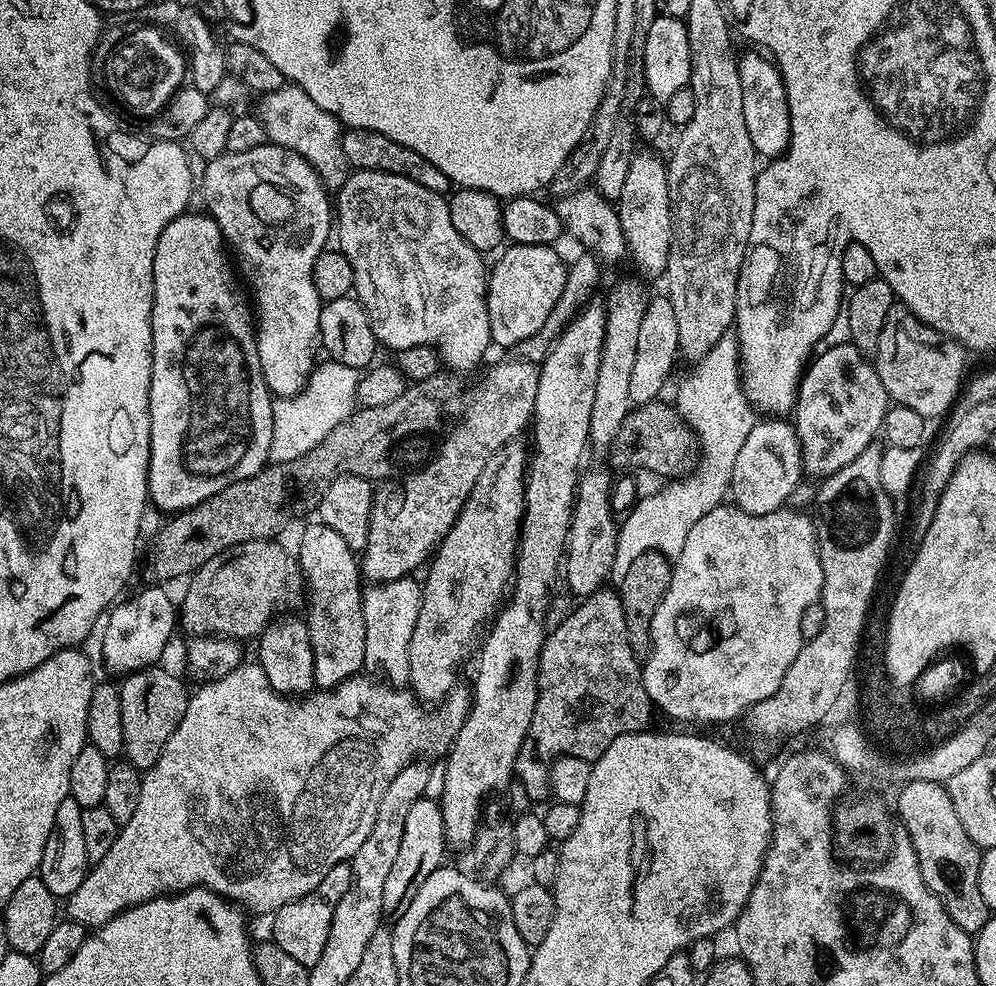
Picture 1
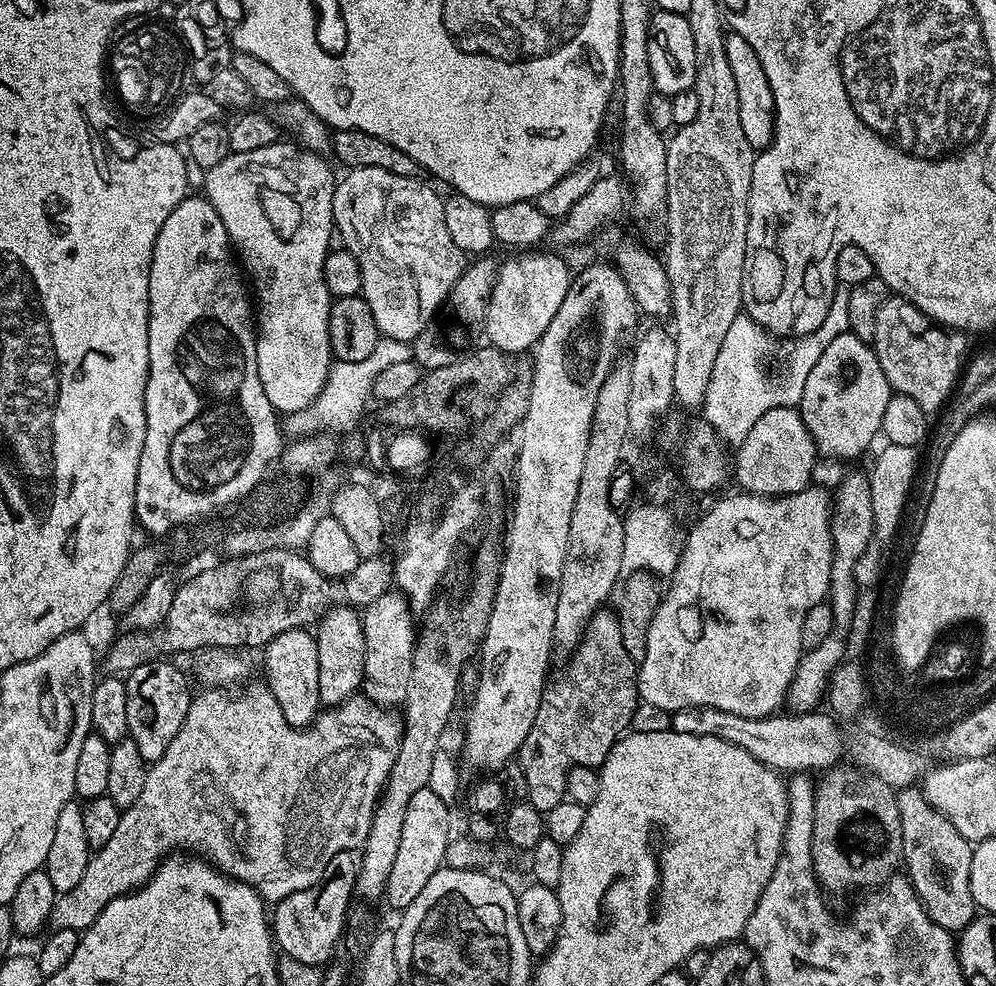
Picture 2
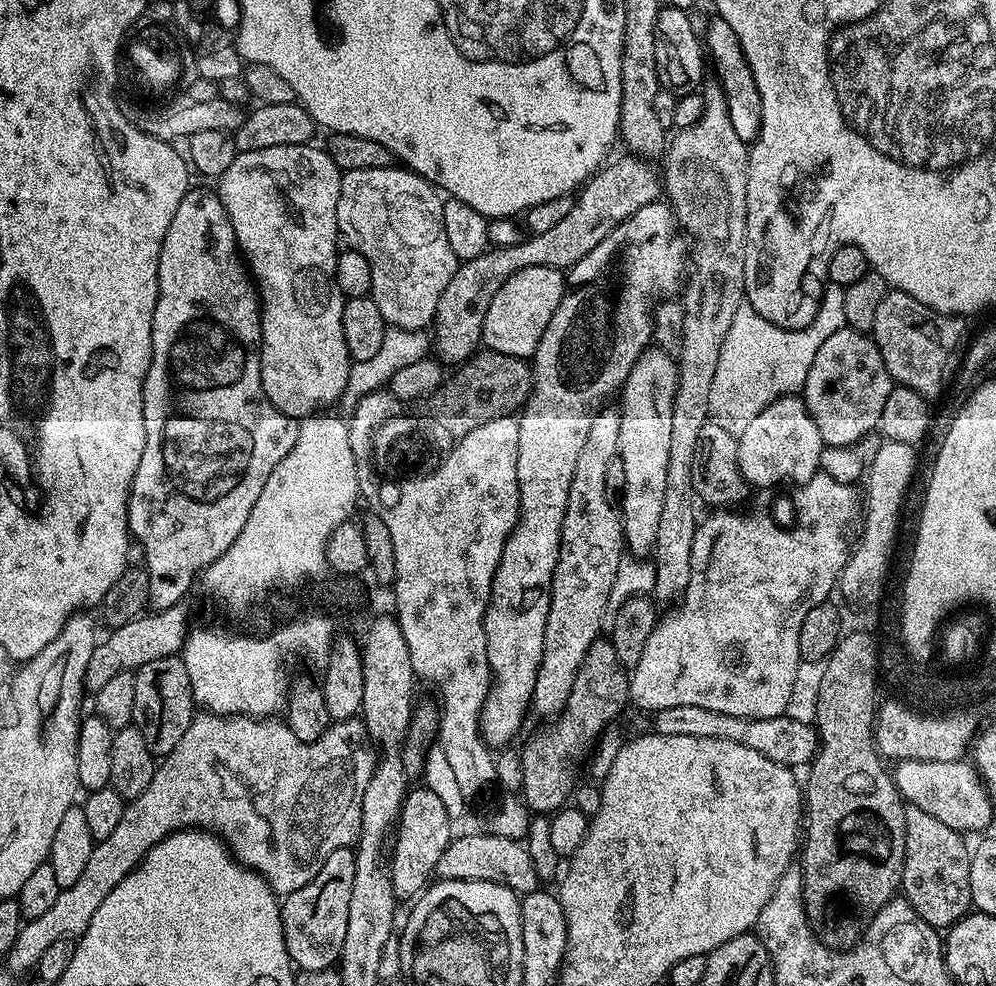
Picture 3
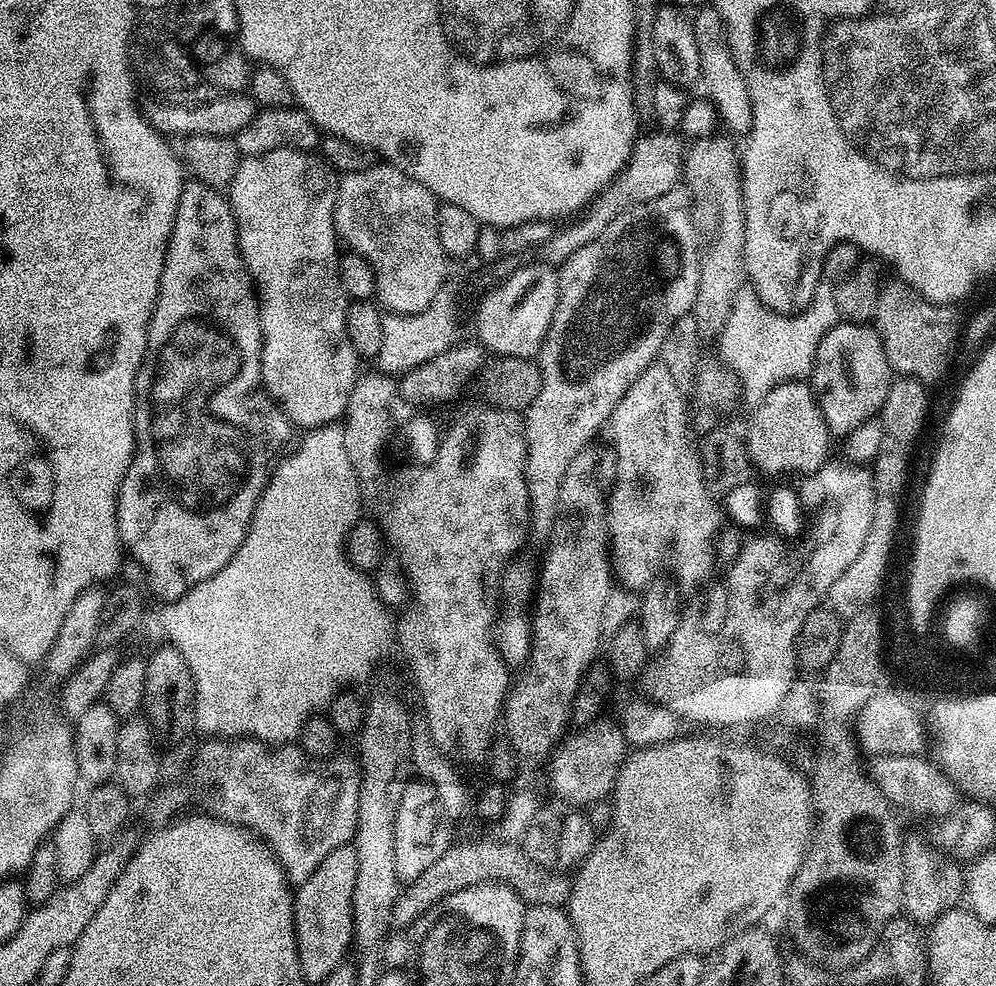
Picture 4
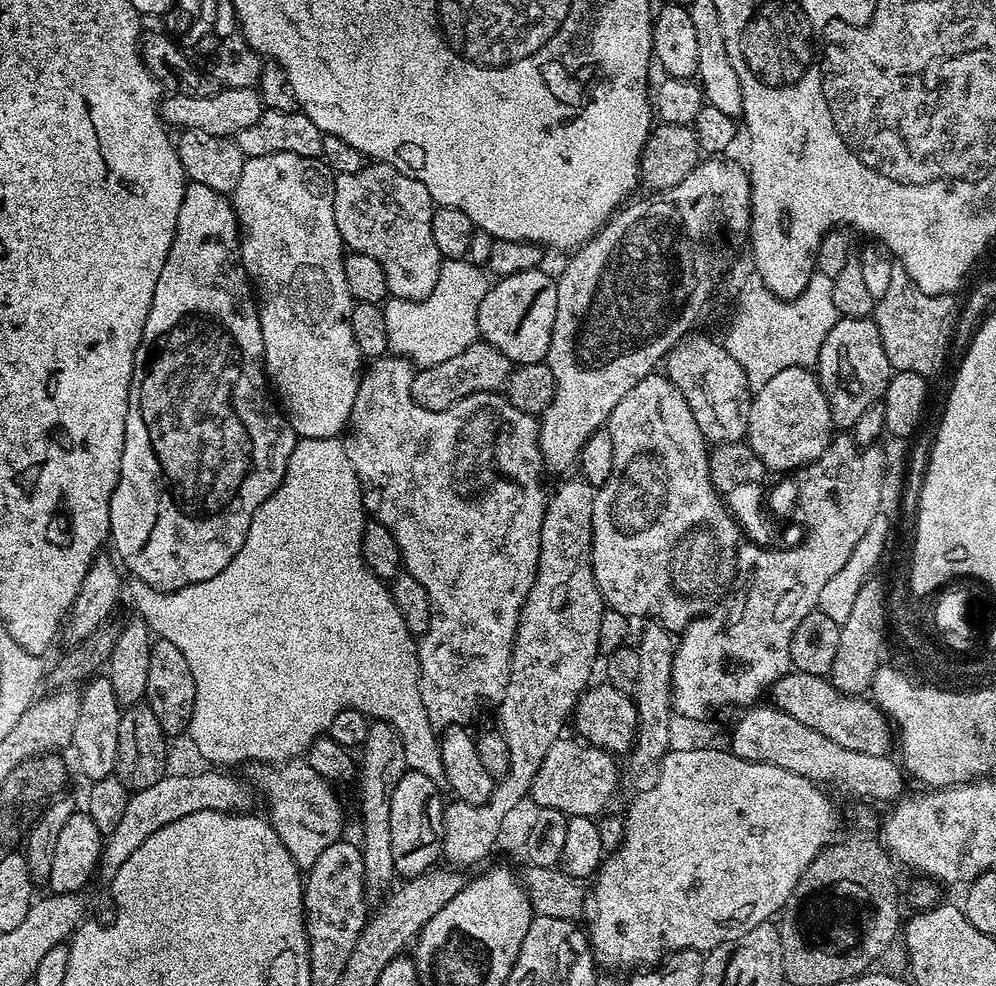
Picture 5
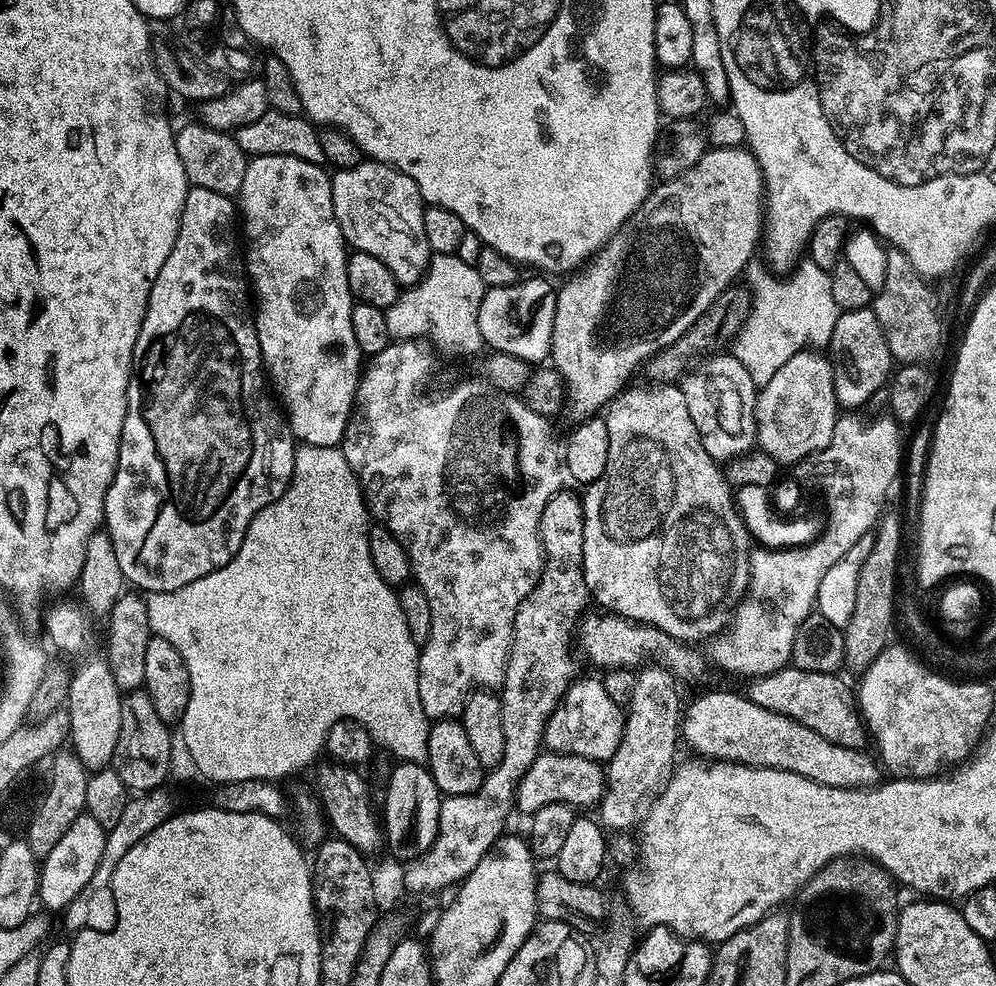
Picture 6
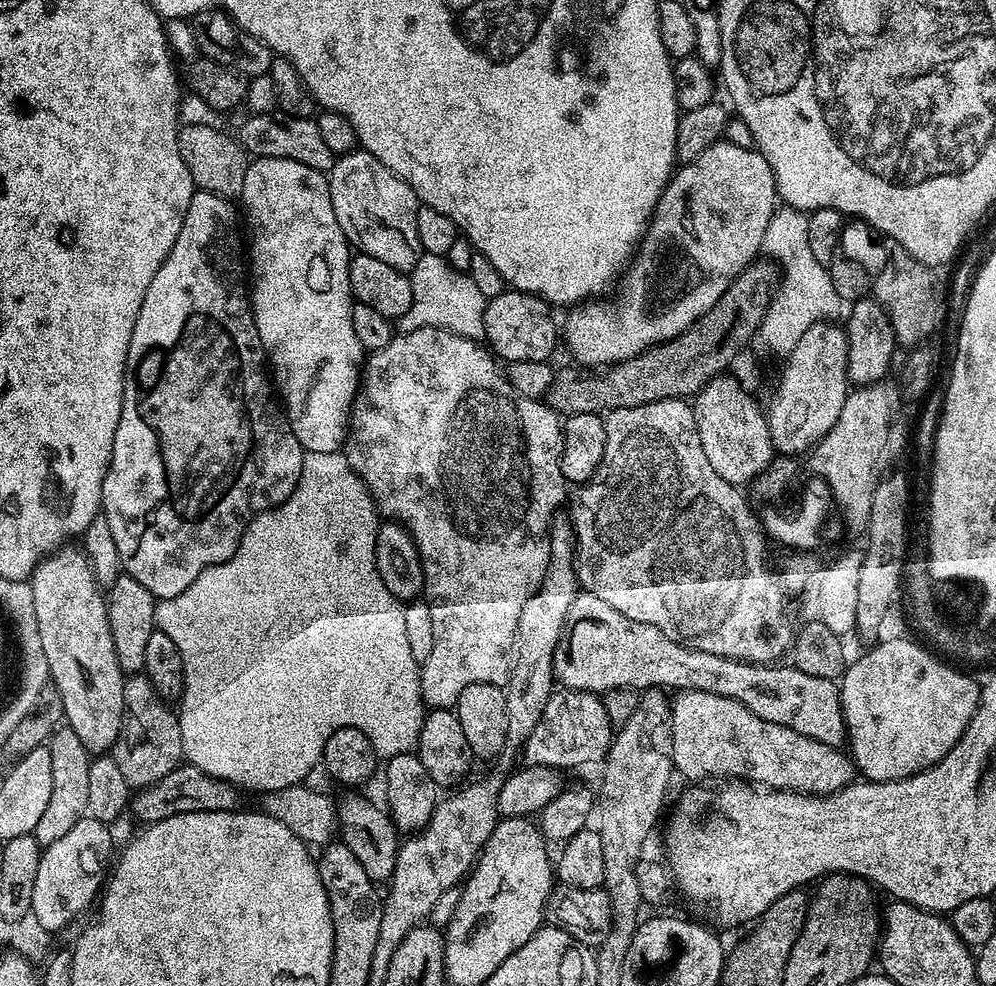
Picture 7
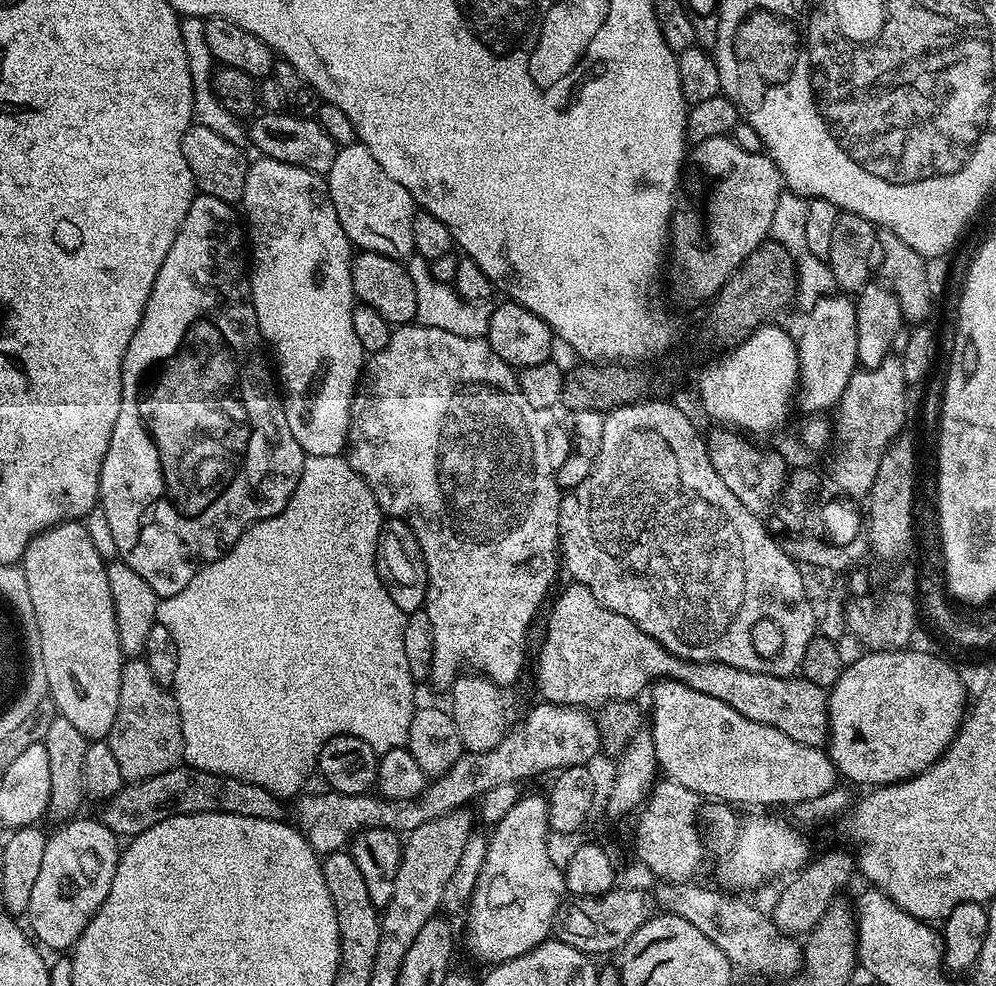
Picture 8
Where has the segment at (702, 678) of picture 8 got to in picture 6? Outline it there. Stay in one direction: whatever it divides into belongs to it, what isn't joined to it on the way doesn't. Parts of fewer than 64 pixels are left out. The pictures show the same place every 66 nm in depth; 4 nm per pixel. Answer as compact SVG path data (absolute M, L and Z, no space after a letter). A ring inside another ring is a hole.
M600 614L604 616L585 615L579 621L578 631L574 640L578 645L578 652L585 656L596 668L611 670L614 668L639 669L649 661L655 662L659 667L665 668L676 677L677 681L700 680L704 676L705 655L695 652L691 643L670 638L657 628L648 624L638 624L635 620L627 620L624 616L615 614ZM789 666L780 668L765 676L755 677L746 689L748 699L758 706L774 714L780 714L814 730L814 734L822 734L830 742L847 748L865 747L866 729L860 719L858 705L854 699L853 689L848 689L844 680L839 680L837 673L810 673Z

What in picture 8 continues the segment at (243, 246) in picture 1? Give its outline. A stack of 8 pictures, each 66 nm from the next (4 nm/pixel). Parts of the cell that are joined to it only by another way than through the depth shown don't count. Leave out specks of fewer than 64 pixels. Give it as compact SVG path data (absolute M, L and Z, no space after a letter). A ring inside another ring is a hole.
M256 158L256 161L251 161L248 164L242 212L246 217L246 232L250 237L250 283L256 324L260 327L263 343L270 349L270 356L274 361L275 371L278 373L278 384L282 389L286 422L290 422L290 434L294 434L294 438L298 441L298 446L302 446L305 456L339 456L345 451L348 443L348 423L350 422L352 399L356 397L356 385L360 383L360 377L364 371L366 353L362 342L358 342L357 336L354 335L354 322L352 321L354 307L352 258L354 248L347 234L342 230L342 222L338 222L334 202L328 193L327 179L321 173L302 170L302 166L290 166L286 162Z

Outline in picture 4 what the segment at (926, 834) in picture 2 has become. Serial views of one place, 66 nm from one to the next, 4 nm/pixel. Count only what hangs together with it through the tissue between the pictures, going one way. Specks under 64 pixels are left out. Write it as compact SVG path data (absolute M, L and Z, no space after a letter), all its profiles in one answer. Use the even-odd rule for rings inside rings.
M908 836L904 841L904 873L902 874L902 909L907 919L930 926L942 914L957 907L965 899L966 872L955 864L951 855L927 844L920 836Z

